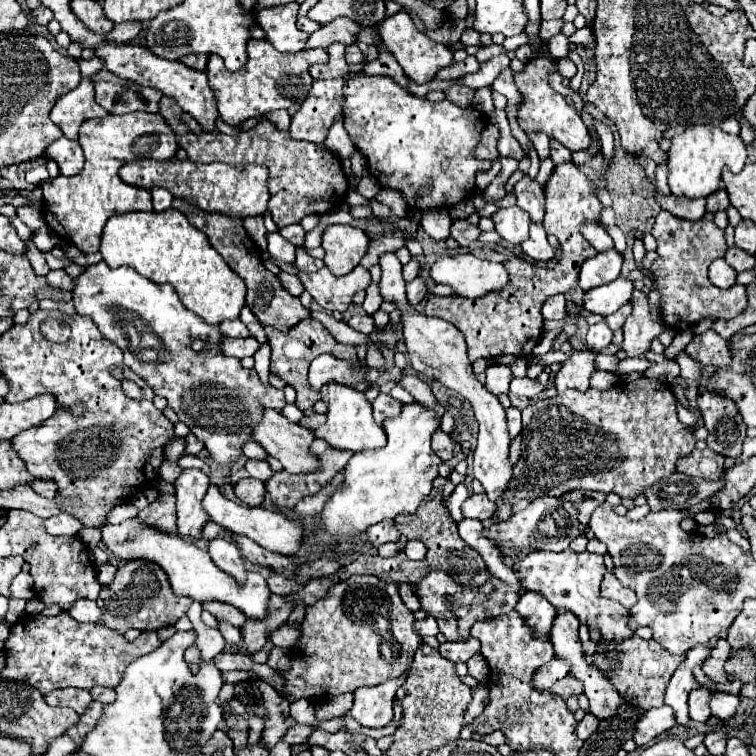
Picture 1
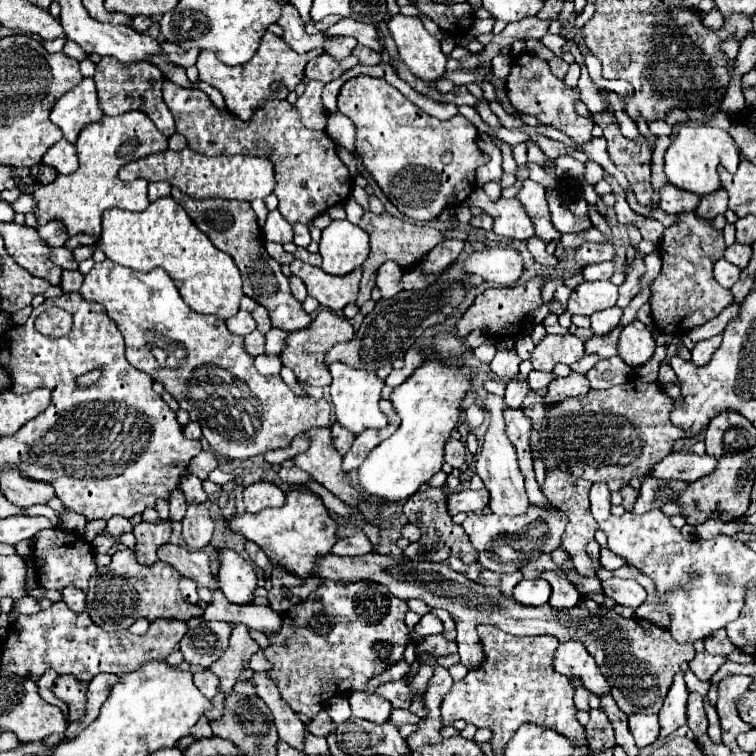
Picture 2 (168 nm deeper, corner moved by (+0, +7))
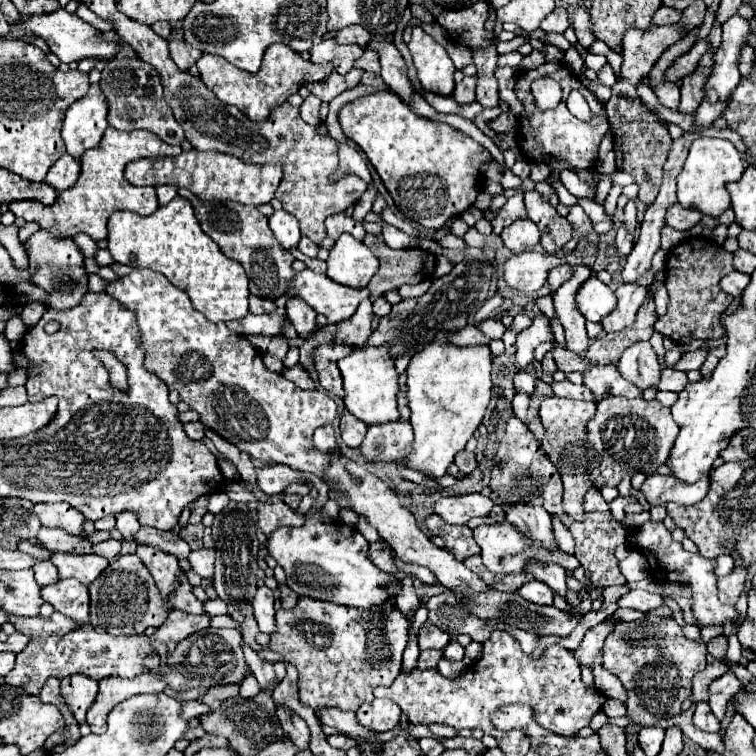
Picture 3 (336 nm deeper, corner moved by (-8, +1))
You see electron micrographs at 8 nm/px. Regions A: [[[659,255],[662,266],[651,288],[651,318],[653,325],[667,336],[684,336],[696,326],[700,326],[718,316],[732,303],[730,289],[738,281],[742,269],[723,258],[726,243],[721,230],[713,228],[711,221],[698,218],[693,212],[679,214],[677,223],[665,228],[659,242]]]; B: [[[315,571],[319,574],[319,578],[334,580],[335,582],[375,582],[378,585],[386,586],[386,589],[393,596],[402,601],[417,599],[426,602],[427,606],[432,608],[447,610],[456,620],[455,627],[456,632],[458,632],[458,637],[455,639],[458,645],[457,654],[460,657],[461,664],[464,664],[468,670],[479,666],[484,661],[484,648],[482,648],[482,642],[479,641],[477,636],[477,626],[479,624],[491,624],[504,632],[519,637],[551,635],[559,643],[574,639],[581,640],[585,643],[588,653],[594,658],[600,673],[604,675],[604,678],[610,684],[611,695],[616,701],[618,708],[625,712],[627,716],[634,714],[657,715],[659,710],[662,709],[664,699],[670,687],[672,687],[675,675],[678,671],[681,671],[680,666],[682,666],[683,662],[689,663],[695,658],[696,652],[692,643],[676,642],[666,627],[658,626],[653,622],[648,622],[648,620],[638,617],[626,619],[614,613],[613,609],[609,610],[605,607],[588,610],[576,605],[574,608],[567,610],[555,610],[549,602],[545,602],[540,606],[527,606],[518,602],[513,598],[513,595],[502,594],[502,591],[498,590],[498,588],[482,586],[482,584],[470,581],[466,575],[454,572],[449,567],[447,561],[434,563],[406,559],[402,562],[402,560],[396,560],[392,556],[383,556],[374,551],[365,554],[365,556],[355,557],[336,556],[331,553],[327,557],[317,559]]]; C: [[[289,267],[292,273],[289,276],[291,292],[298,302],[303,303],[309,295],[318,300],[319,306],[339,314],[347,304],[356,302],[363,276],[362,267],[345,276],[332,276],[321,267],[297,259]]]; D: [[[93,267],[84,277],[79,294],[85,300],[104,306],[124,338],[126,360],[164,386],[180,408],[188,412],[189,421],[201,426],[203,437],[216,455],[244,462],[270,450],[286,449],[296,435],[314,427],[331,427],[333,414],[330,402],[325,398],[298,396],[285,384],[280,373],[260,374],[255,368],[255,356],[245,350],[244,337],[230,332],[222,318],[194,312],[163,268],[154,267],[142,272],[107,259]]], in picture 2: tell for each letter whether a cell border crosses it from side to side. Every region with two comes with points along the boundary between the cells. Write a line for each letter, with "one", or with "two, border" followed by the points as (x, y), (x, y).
A: two, border (722, 256), (712, 266), (712, 275), (722, 286), (728, 289)
B: one
C: two, border (292, 275), (302, 282), (309, 294)
D: one

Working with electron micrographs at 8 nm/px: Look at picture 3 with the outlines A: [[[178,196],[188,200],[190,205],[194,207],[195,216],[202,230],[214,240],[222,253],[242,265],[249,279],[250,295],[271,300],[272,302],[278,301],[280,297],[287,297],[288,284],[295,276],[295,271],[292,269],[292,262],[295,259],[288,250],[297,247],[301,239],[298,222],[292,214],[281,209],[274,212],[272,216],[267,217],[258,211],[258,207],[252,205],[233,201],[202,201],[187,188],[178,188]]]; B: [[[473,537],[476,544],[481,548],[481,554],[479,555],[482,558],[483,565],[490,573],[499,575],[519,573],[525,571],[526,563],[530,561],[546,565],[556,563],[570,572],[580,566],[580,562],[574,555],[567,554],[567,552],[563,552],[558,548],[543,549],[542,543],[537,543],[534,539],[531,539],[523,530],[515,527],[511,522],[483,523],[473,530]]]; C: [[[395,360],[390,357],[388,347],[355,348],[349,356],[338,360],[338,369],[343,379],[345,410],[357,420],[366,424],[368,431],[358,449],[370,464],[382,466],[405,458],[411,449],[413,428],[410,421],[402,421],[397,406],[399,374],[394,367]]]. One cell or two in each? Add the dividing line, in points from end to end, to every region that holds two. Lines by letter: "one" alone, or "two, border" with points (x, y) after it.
A: two, border (269, 217), (268, 227), (272, 235), (287, 250)
B: one
C: two, border (398, 420), (372, 424), (369, 427)

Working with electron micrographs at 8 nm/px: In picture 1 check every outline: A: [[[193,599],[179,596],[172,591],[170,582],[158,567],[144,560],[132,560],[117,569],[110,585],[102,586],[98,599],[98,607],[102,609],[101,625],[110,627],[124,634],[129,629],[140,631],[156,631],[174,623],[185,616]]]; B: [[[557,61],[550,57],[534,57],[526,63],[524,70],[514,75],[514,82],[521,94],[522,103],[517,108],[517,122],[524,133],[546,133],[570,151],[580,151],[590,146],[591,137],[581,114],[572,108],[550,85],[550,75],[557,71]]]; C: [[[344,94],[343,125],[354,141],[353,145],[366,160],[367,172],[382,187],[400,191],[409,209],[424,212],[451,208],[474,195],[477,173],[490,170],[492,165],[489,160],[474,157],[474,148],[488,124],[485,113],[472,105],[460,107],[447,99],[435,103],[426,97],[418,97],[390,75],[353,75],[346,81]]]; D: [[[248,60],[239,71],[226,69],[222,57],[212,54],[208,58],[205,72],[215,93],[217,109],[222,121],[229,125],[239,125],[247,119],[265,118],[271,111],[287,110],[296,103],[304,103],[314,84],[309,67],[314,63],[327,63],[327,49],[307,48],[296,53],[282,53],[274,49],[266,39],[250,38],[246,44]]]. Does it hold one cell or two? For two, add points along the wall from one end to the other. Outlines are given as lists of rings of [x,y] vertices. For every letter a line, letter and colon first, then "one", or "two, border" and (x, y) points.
A: one
B: one
C: one
D: one

